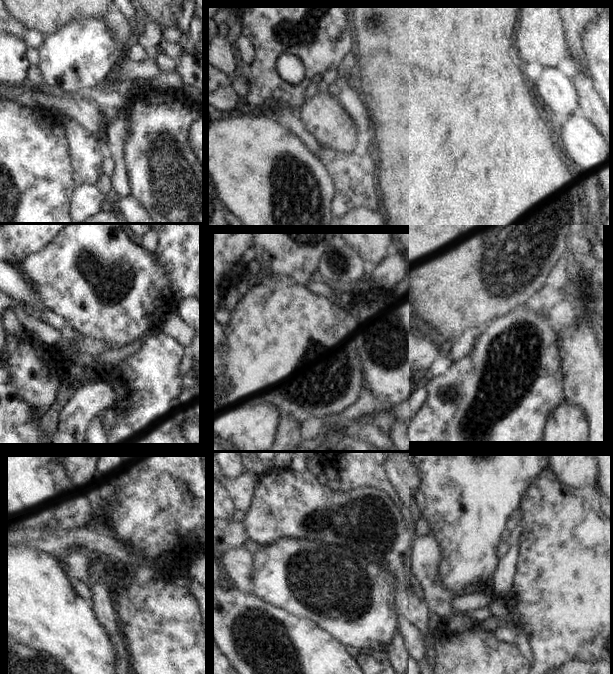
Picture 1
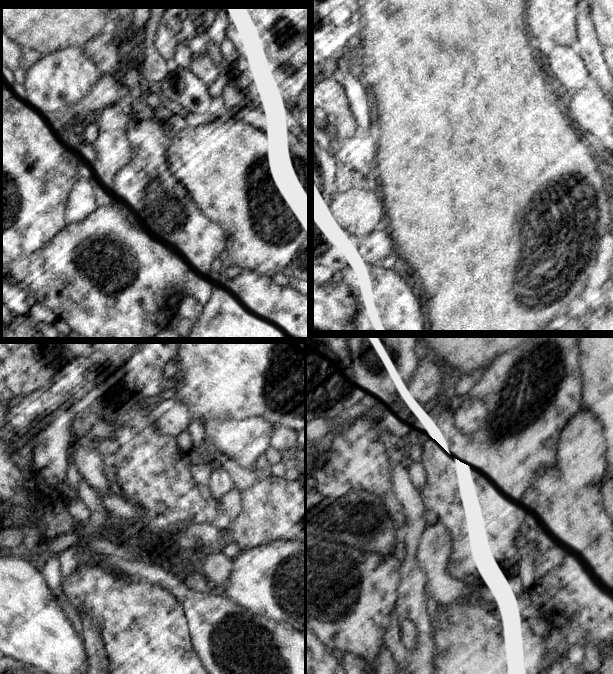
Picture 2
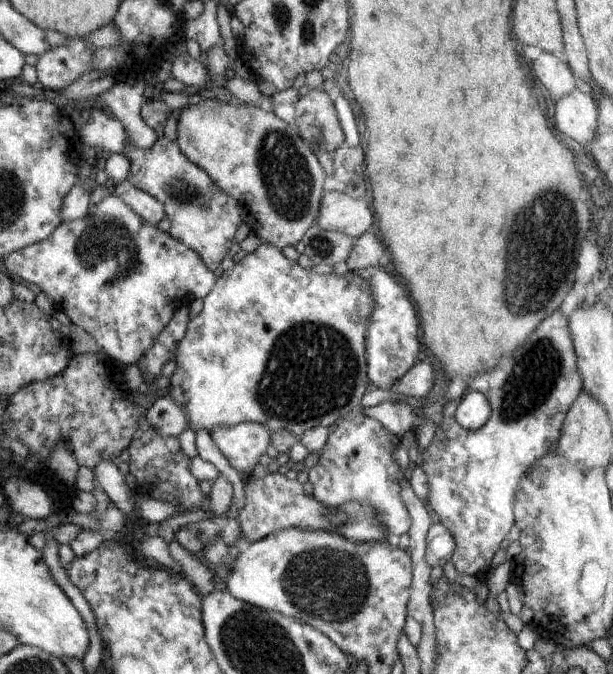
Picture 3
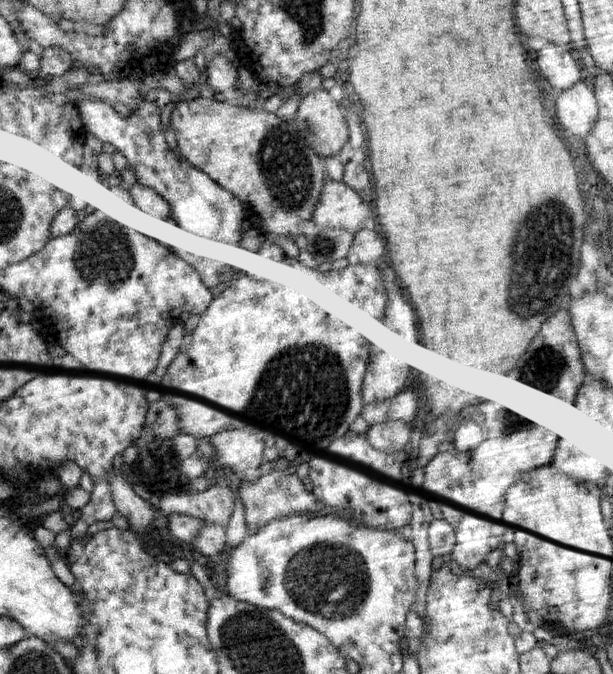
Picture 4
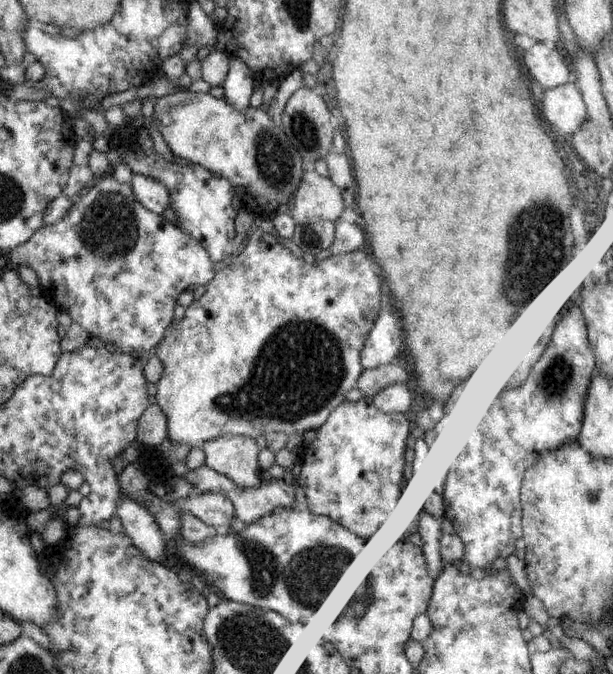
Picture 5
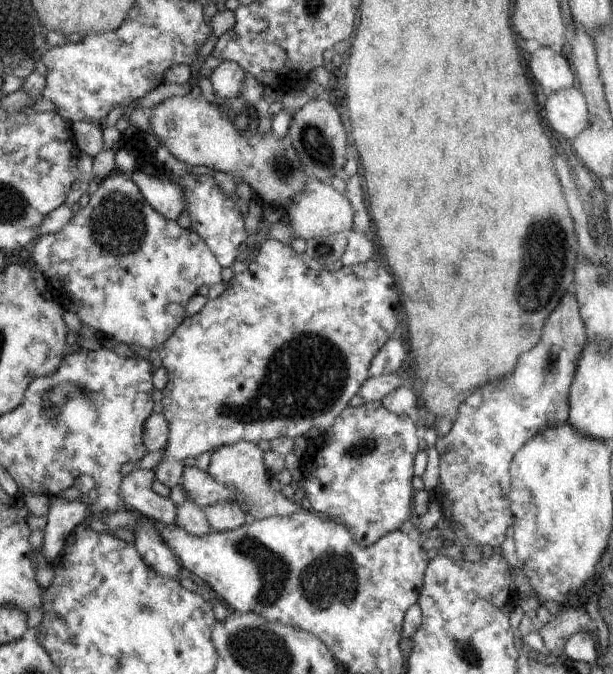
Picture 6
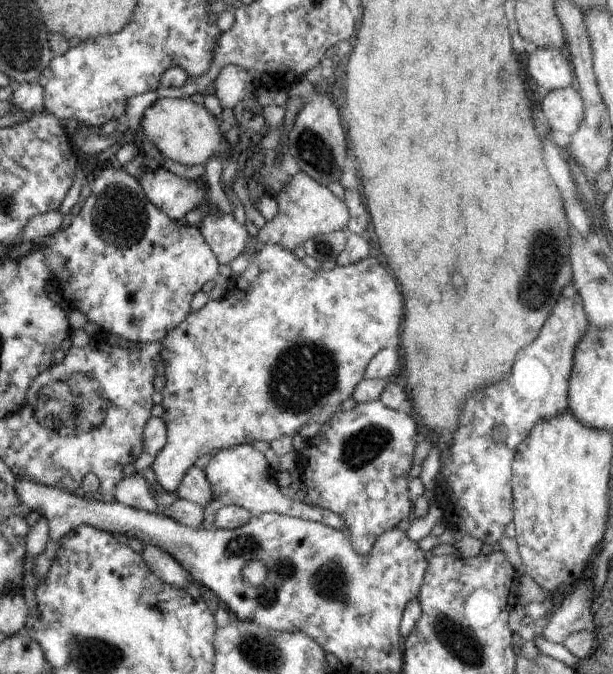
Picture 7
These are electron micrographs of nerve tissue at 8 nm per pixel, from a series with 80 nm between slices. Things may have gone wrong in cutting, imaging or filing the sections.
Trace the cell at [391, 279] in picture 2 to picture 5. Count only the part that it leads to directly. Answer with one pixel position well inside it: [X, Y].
[385, 341]

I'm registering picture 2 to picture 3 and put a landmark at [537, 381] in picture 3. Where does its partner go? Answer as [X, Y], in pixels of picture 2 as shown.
[540, 384]

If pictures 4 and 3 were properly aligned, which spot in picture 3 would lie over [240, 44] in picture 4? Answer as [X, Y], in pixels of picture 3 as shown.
[239, 44]

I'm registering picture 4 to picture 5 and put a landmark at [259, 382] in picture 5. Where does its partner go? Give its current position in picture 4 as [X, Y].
[257, 410]

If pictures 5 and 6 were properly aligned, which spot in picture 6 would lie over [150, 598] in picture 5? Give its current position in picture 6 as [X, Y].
[155, 602]

